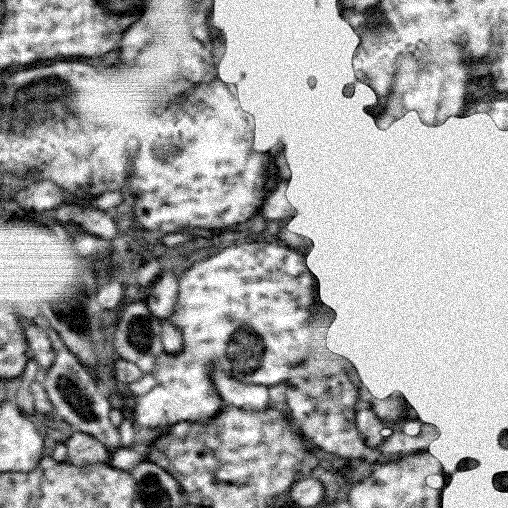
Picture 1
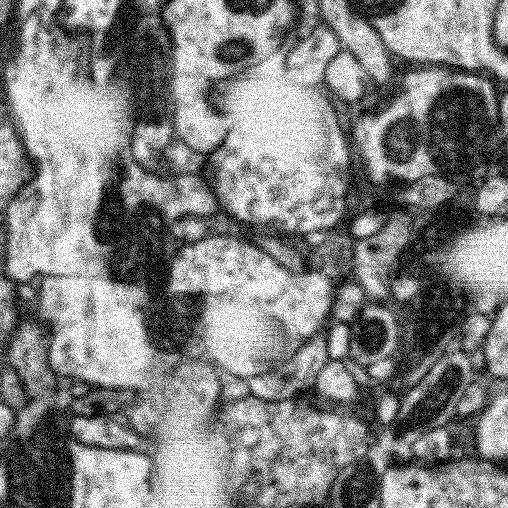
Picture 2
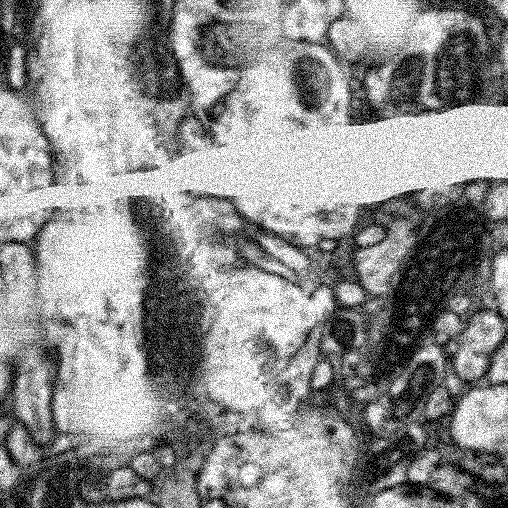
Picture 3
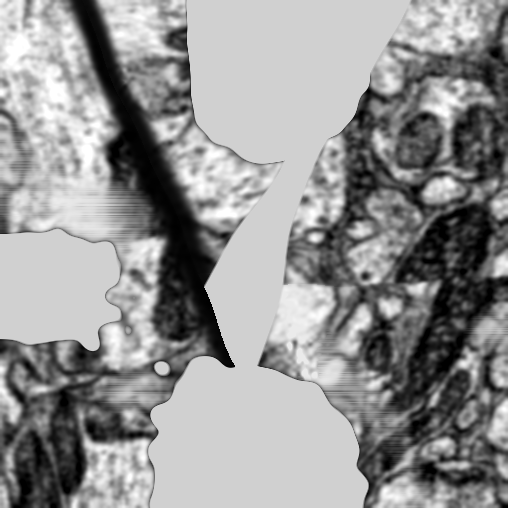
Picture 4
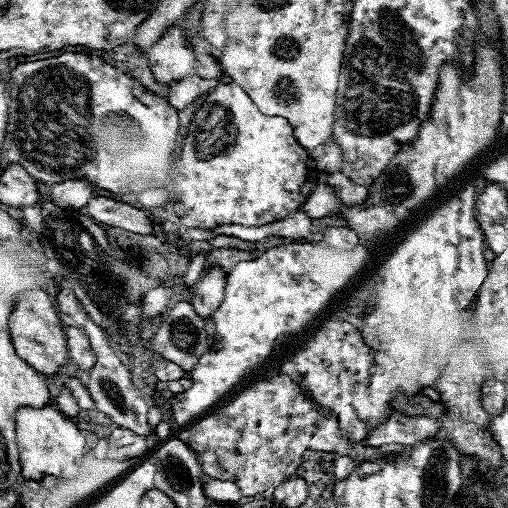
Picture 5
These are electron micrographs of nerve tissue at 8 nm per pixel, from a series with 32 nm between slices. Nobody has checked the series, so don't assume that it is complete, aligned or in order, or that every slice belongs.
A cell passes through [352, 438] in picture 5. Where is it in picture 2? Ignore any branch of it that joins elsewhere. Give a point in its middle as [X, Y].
[146, 421]

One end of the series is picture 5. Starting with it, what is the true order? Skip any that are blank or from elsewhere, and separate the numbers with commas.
5, 1, 2, 3, 4

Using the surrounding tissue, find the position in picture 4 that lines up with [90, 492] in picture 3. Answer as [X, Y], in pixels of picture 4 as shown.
[97, 431]

